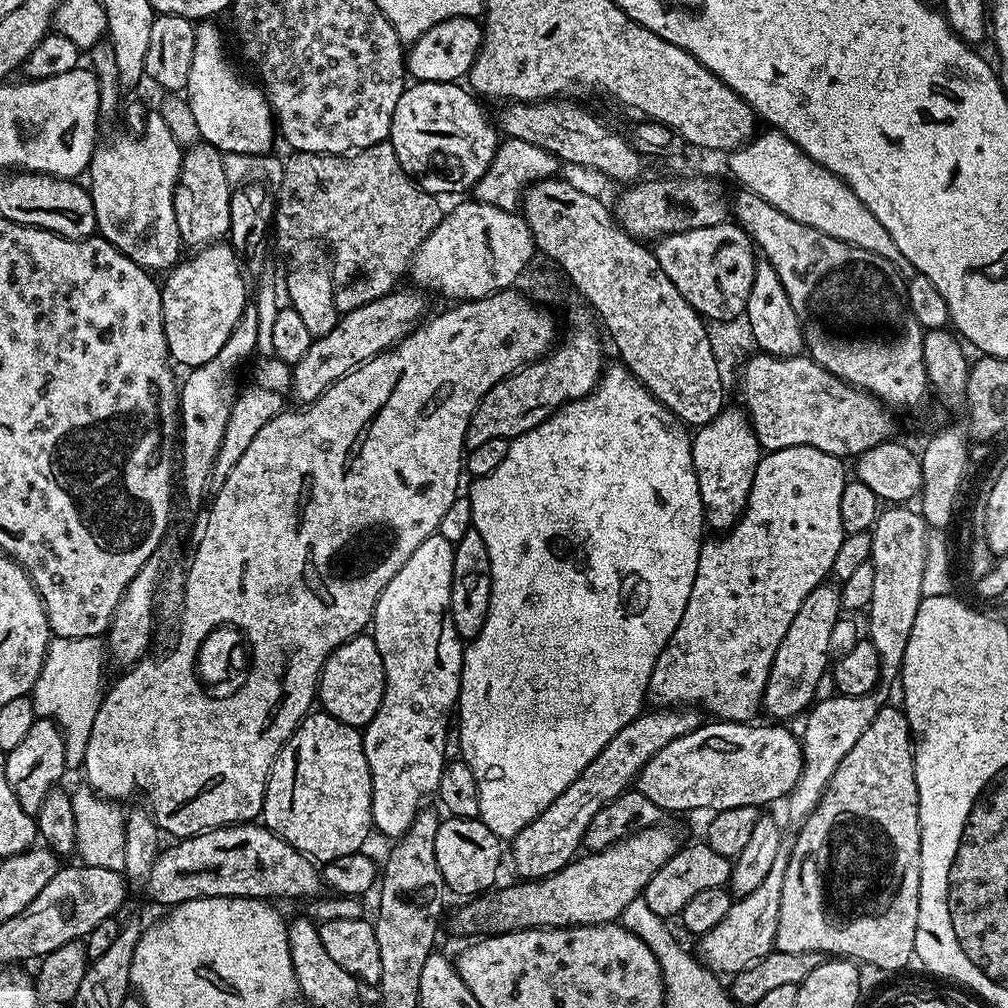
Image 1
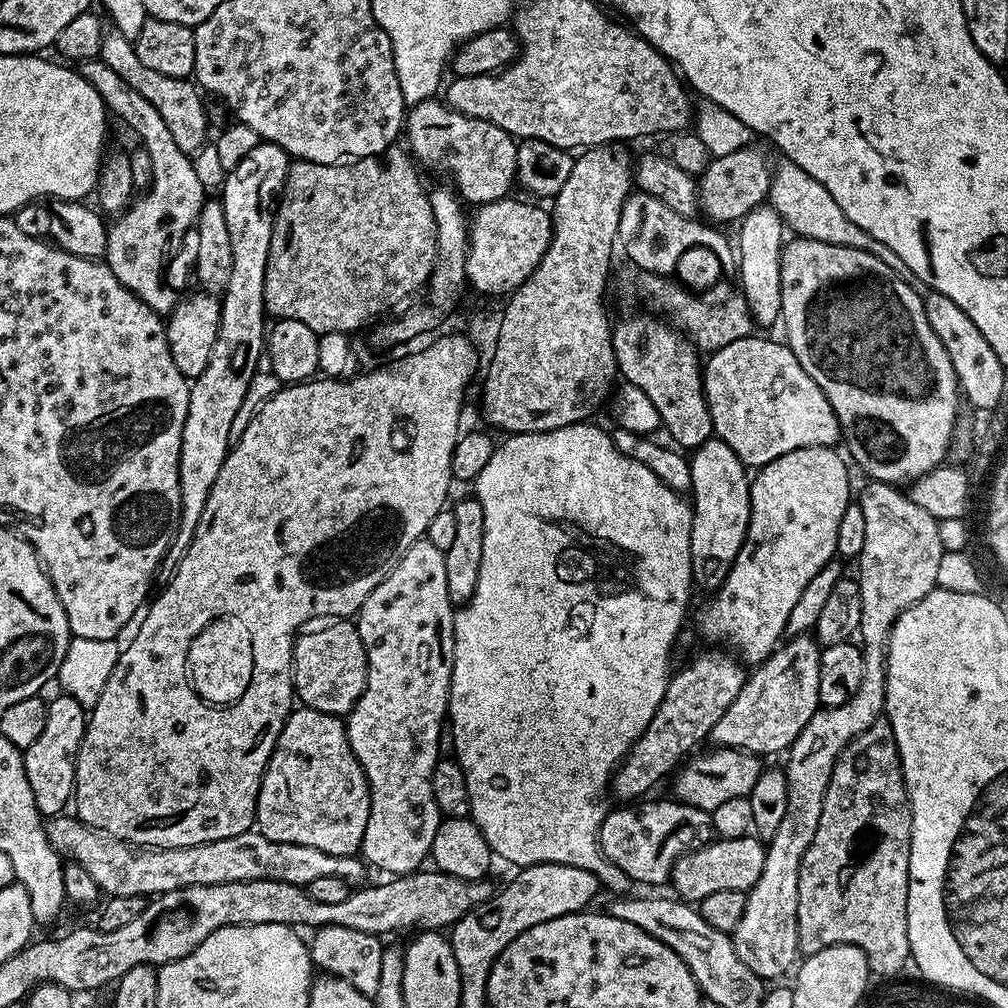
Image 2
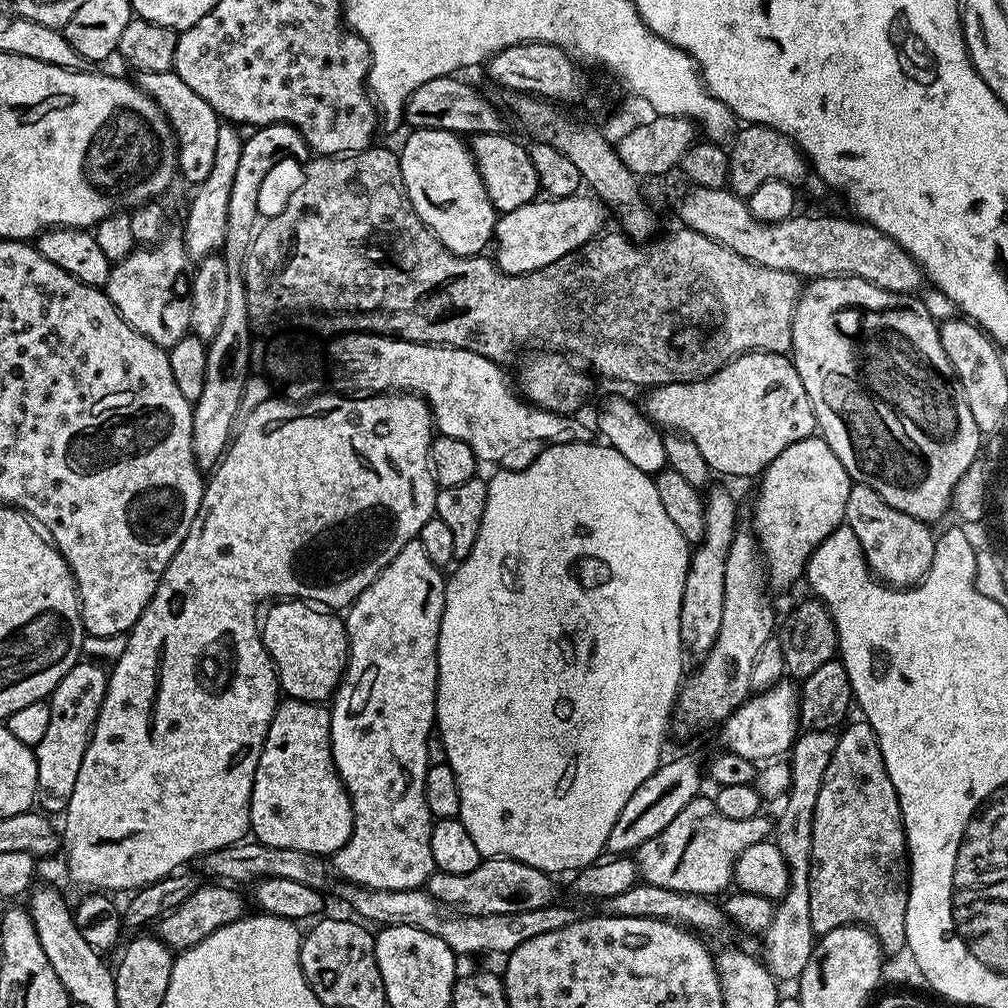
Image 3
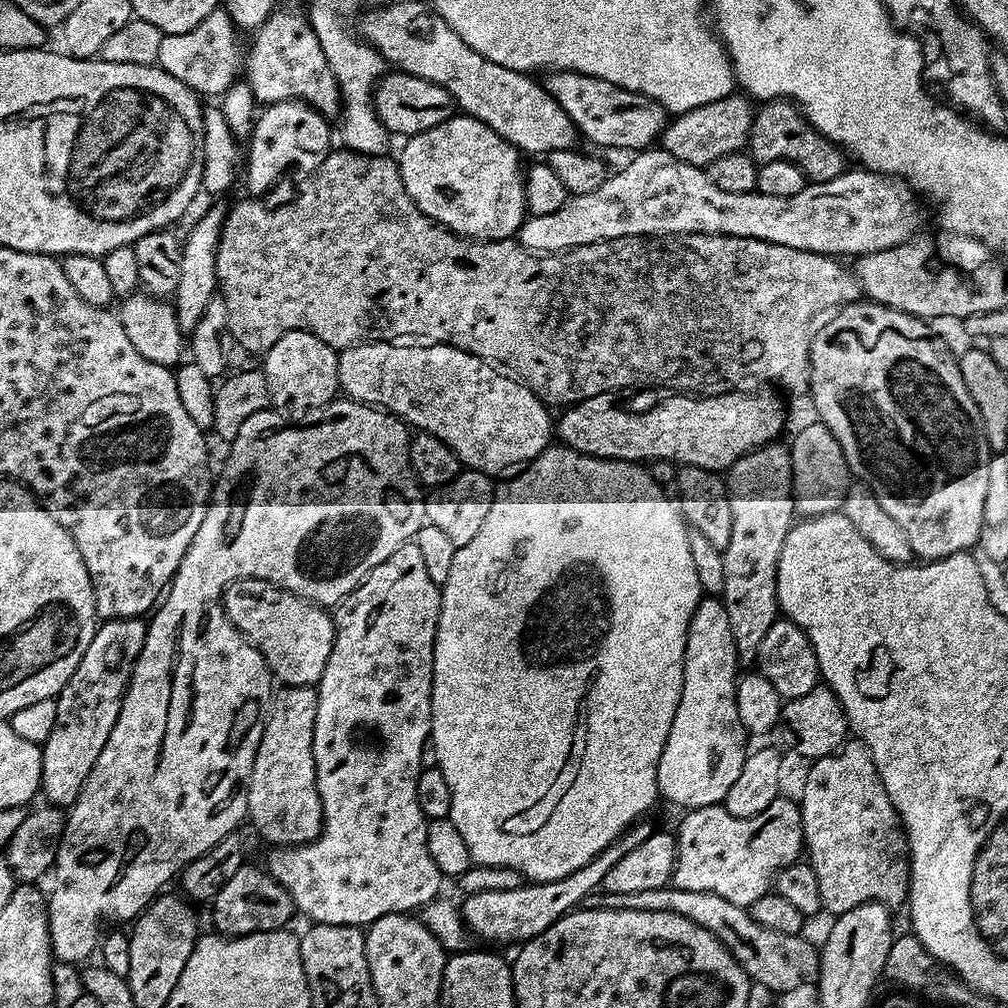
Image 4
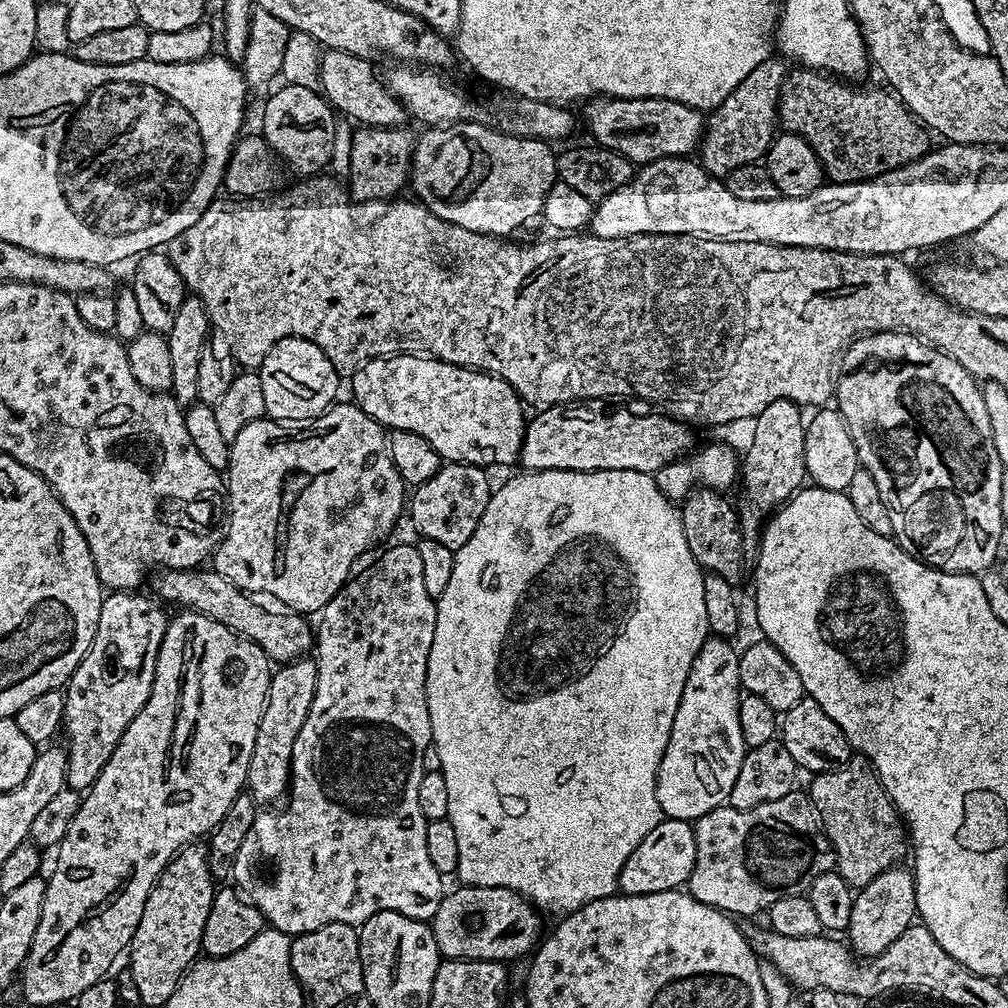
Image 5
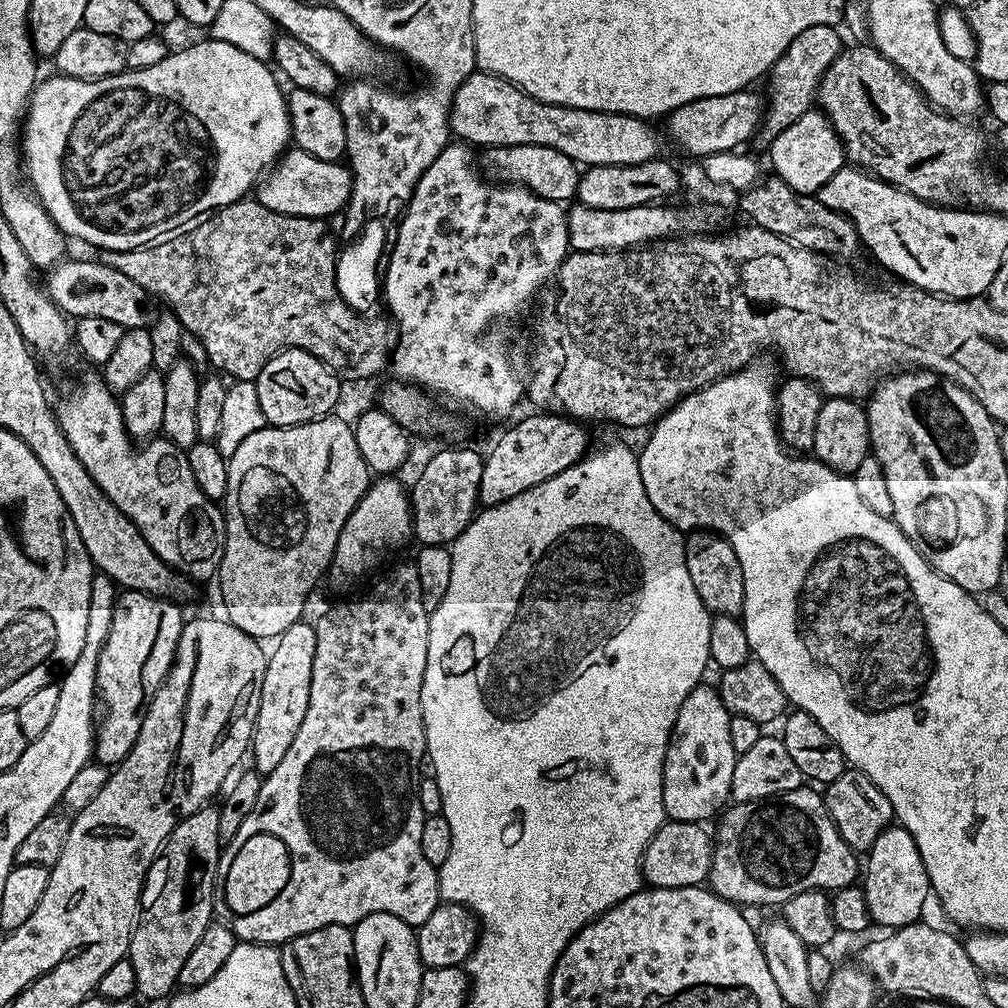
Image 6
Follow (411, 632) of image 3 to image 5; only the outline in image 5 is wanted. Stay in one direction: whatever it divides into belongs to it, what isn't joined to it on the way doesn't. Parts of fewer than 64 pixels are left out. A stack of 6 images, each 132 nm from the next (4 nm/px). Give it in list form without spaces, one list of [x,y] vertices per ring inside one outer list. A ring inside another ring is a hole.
[[[410,542],[387,548],[383,549],[385,552],[369,568],[361,567],[343,588],[337,590],[334,598],[330,598],[328,605],[319,613],[320,628],[318,624],[314,632],[316,693],[314,702],[310,702],[310,714],[306,714],[306,722],[302,722],[302,730],[298,730],[298,738],[294,742],[292,775],[286,789],[288,805],[281,812],[261,811],[254,818],[254,826],[250,826],[250,831],[238,850],[238,858],[234,858],[231,879],[235,887],[263,914],[271,927],[279,932],[286,932],[293,938],[310,930],[318,930],[323,924],[359,926],[379,912],[397,912],[428,922],[438,910],[446,891],[445,881],[440,872],[434,870],[434,862],[430,862],[430,854],[426,850],[428,821],[418,806],[419,782],[426,771],[424,755],[427,752],[429,755],[432,744],[430,710],[426,702],[426,674],[430,646],[434,642],[436,600],[426,594],[422,579],[422,557],[418,554],[416,544]]]

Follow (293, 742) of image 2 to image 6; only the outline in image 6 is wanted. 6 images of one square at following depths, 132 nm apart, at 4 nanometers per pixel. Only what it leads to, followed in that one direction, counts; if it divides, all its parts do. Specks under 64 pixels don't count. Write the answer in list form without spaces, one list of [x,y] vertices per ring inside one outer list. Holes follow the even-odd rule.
[[[301,622],[290,626],[275,641],[276,649],[267,653],[268,665],[262,678],[262,690],[258,702],[256,725],[252,731],[250,745],[251,767],[261,774],[267,774],[286,758],[302,718],[306,718],[306,706],[310,706],[310,674],[314,674],[314,650],[316,630],[311,623]]]

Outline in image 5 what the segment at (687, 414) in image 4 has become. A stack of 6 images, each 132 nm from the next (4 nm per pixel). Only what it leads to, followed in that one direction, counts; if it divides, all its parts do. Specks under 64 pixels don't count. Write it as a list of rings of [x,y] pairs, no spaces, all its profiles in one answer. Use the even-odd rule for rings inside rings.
[[[576,402],[571,406],[567,404],[554,404],[545,407],[536,417],[527,421],[527,428],[524,434],[524,441],[521,444],[519,467],[524,470],[534,472],[545,472],[546,470],[562,470],[563,472],[601,472],[602,470],[634,470],[635,472],[646,472],[655,474],[660,468],[665,468],[668,464],[673,464],[675,460],[687,457],[693,451],[692,432],[693,429],[687,423],[681,422],[679,419],[673,418],[667,414],[656,414],[660,416],[635,416],[632,412],[599,412],[599,407],[593,406],[588,402]]]

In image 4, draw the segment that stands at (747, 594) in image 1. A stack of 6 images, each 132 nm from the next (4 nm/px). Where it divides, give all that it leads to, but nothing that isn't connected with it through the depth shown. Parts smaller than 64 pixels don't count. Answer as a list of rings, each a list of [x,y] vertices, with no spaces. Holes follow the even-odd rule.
[[[808,424],[793,440],[790,440],[792,454],[792,487],[796,511],[801,517],[821,516],[837,511],[843,505],[844,495],[850,487],[848,463],[838,446],[838,440],[825,424]]]

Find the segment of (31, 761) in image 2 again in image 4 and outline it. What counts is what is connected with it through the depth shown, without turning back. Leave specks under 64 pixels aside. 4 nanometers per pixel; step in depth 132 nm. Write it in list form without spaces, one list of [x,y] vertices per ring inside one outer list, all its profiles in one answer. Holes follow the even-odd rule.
[[[140,618],[103,621],[74,674],[70,674],[66,686],[55,697],[58,718],[40,750],[40,792],[49,805],[68,810],[75,804],[90,770],[94,770],[94,762],[98,762],[98,754],[102,754],[102,746],[106,746],[106,738],[110,738],[110,730],[114,730],[114,722],[118,722],[118,710],[147,633],[147,623]]]

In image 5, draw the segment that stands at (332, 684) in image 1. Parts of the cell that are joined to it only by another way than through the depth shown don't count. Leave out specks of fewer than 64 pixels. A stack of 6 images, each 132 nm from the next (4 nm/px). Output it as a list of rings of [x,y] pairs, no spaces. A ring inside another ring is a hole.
[[[169,568],[157,571],[155,595],[161,601],[169,600],[172,604],[181,604],[181,609],[200,612],[209,616],[222,626],[239,632],[245,640],[258,645],[272,662],[287,662],[307,657],[314,648],[314,628],[308,625],[303,615],[291,610],[271,612],[260,604],[255,604],[249,593],[241,592],[238,586],[229,582],[221,572],[191,568]],[[160,596],[161,597],[160,597]],[[164,599],[164,600],[163,600]]]

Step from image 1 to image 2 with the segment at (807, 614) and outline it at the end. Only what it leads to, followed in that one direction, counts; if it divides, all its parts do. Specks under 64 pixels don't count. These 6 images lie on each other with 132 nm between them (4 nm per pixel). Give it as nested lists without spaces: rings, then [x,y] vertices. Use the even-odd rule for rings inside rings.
[[[808,634],[785,639],[768,659],[751,669],[742,690],[738,690],[738,698],[734,698],[734,702],[730,702],[726,714],[722,714],[722,718],[718,718],[710,737],[711,743],[722,748],[738,748],[757,754],[787,753],[788,749],[792,747],[792,743],[798,738],[798,734],[802,734],[806,722],[810,722],[810,718],[821,707],[818,698],[820,650],[820,644]]]

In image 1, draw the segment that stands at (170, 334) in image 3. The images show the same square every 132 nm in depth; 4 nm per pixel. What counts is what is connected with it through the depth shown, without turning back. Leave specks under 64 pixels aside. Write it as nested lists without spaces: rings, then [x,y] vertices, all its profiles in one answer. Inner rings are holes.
[[[159,111],[148,113],[146,130],[143,136],[137,138],[121,134],[117,140],[108,145],[97,147],[92,153],[92,163],[88,166],[87,179],[92,179],[90,191],[94,202],[94,218],[96,219],[96,232],[105,240],[111,242],[126,258],[138,262],[138,266],[147,268],[153,274],[167,273],[176,267],[181,259],[182,241],[178,222],[174,214],[174,196],[176,186],[180,182],[180,167],[184,161],[184,152],[174,135],[160,117]]]

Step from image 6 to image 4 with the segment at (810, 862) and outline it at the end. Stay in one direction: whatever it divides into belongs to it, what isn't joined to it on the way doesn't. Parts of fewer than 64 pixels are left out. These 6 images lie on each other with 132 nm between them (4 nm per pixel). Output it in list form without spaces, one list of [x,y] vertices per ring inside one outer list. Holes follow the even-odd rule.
[[[778,798],[770,802],[770,806],[766,806],[762,814],[754,814],[754,818],[738,818],[720,804],[685,811],[680,829],[675,829],[674,832],[676,869],[672,872],[671,883],[682,890],[706,890],[734,902],[734,906],[751,909],[752,903],[773,887],[781,869],[797,863],[806,848],[799,803],[795,799],[784,799]]]

